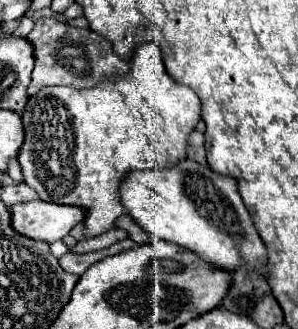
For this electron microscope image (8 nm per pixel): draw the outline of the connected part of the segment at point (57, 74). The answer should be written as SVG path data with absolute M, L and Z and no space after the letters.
M41 18L35 22L35 28L27 36L27 40L33 46L33 58L35 68L31 76L31 84L27 88L27 96L31 98L45 86L77 86L93 88L99 86L105 78L113 78L113 74L127 74L129 64L123 62L111 48L111 42L107 38L103 40L91 40L91 30L71 28L65 22L59 22L55 18Z

